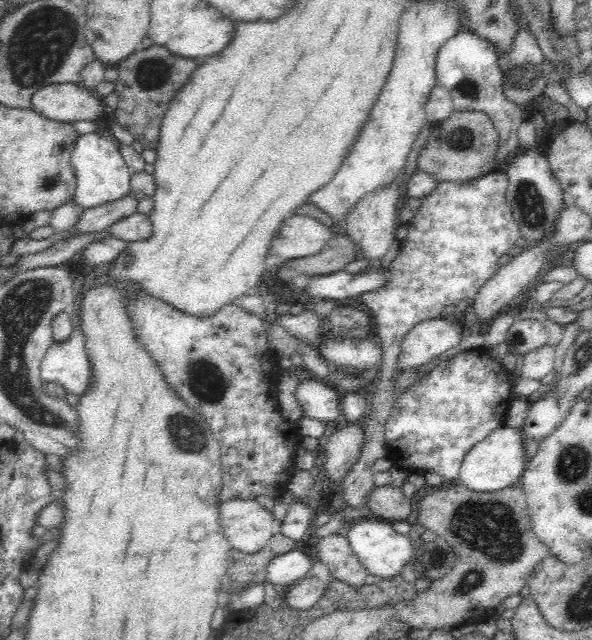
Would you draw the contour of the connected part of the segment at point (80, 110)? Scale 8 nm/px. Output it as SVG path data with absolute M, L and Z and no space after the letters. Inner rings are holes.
M81 82L54 83L43 86L32 94L31 109L48 120L62 123L79 122L80 120L98 120L100 116L104 116L109 112L103 100L94 97L91 90L84 87Z

